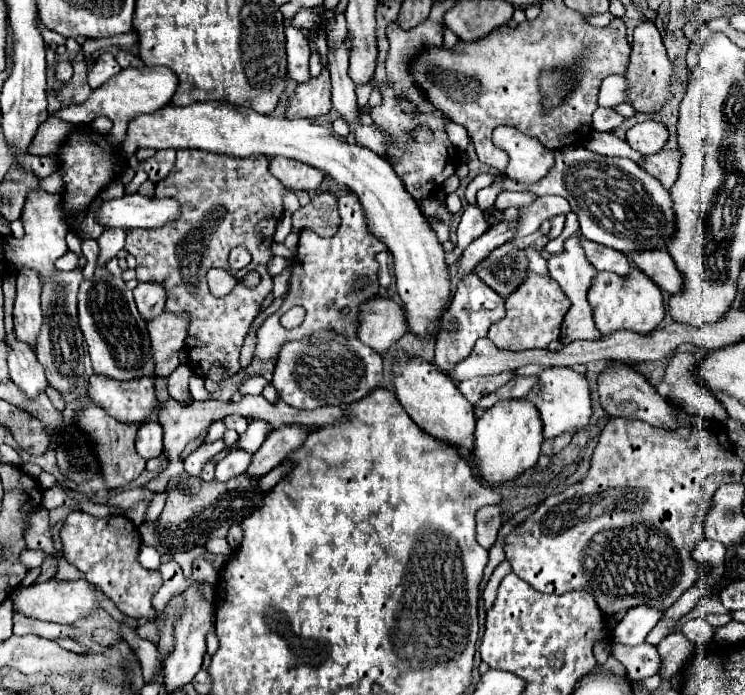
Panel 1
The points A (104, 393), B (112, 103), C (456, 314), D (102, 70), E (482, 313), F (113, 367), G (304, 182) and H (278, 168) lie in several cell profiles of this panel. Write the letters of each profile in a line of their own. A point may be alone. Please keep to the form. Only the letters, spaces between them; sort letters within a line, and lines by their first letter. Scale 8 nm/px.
A
B
C E
D
F
G H

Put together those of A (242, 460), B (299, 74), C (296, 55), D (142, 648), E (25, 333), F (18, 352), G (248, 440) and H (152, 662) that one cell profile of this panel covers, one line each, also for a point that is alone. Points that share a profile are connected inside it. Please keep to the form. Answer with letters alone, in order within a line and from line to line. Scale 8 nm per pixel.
A
B C
D H
E
F
G

